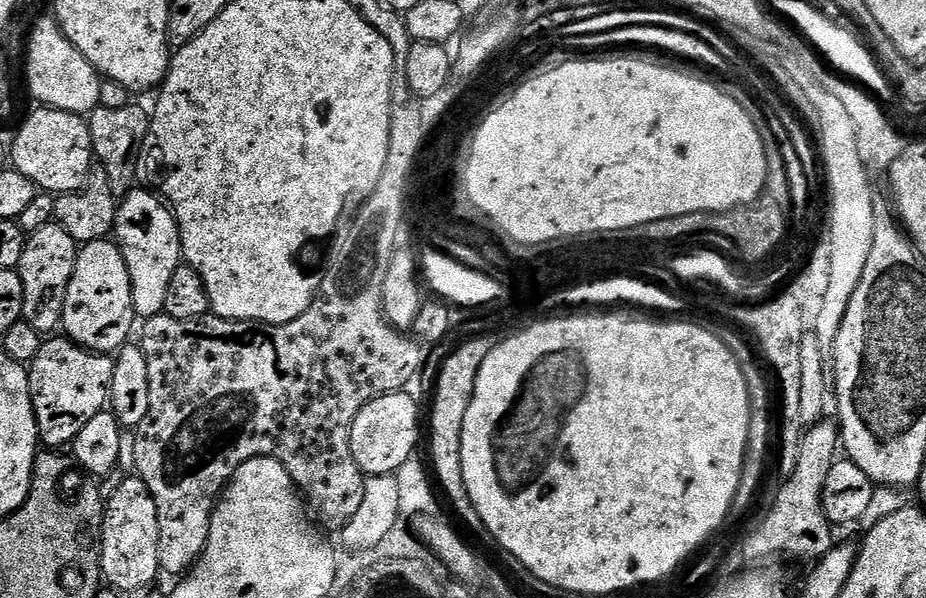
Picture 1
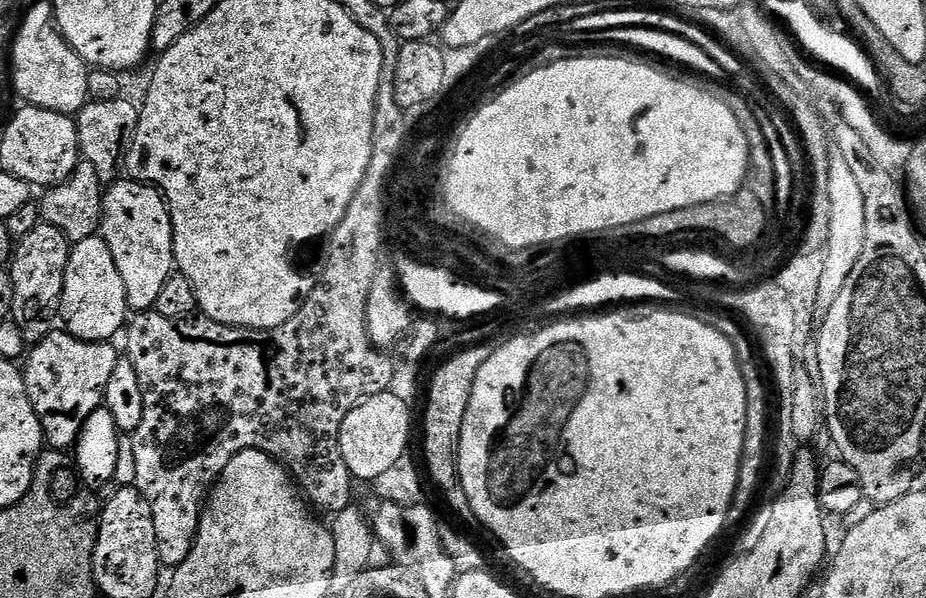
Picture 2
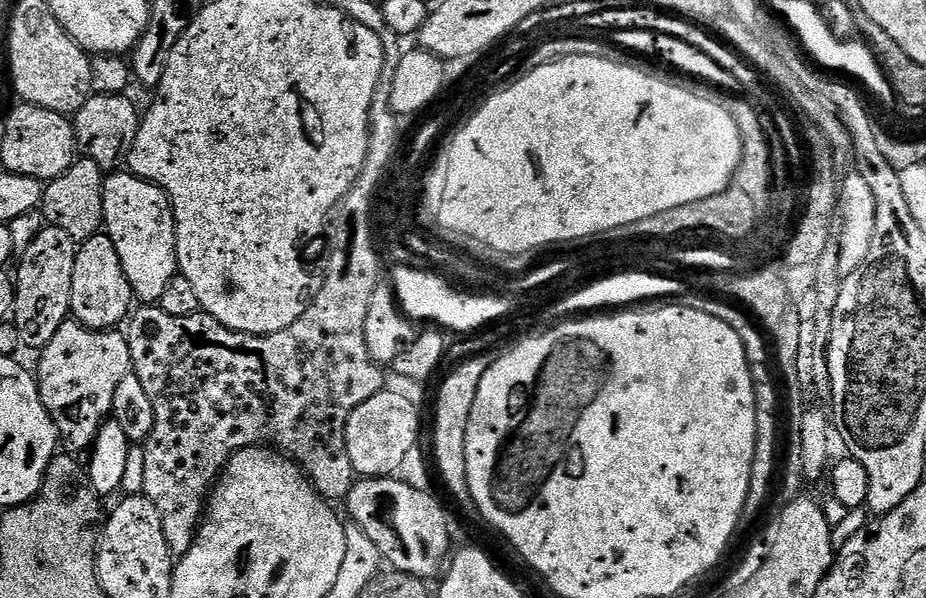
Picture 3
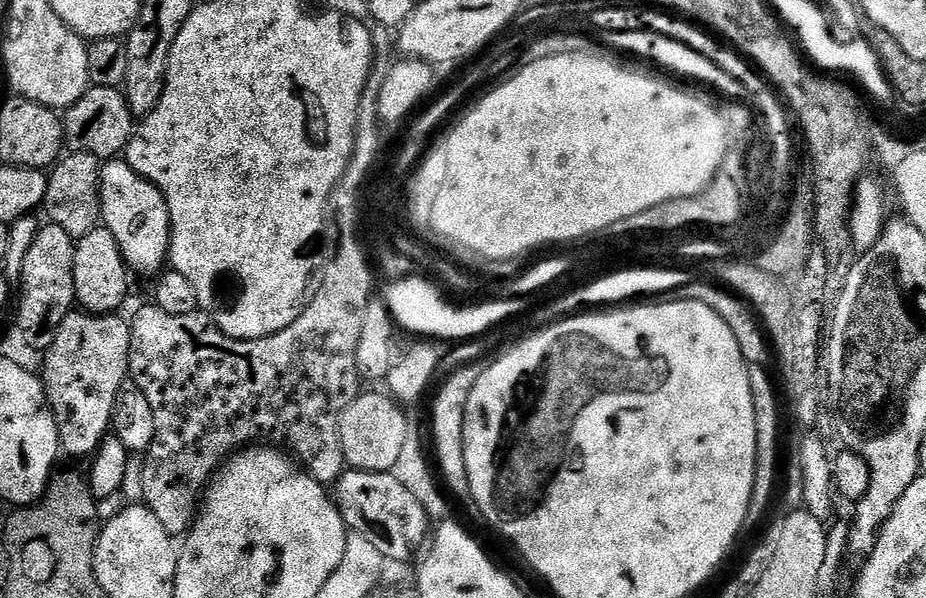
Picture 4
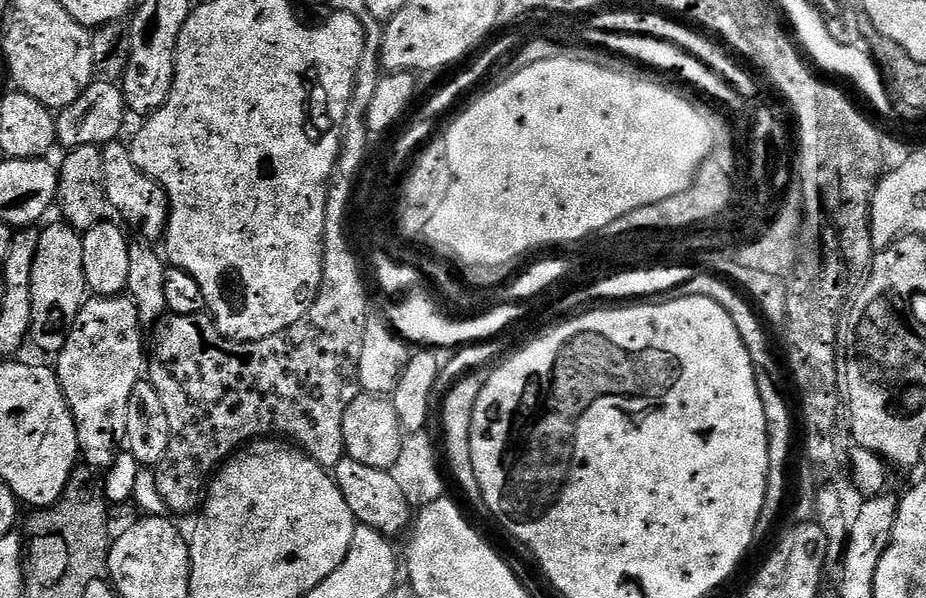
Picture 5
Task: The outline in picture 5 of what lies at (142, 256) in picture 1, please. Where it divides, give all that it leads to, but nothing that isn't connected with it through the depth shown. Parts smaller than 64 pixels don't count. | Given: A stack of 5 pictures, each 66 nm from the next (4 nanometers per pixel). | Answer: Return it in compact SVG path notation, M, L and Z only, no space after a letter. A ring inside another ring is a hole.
M120 142L110 143L103 149L99 167L103 199L107 207L109 204L120 215L119 223L129 233L137 232L144 240L159 241L164 235L164 225L168 223L168 206L160 185L135 168L125 145L123 148Z

